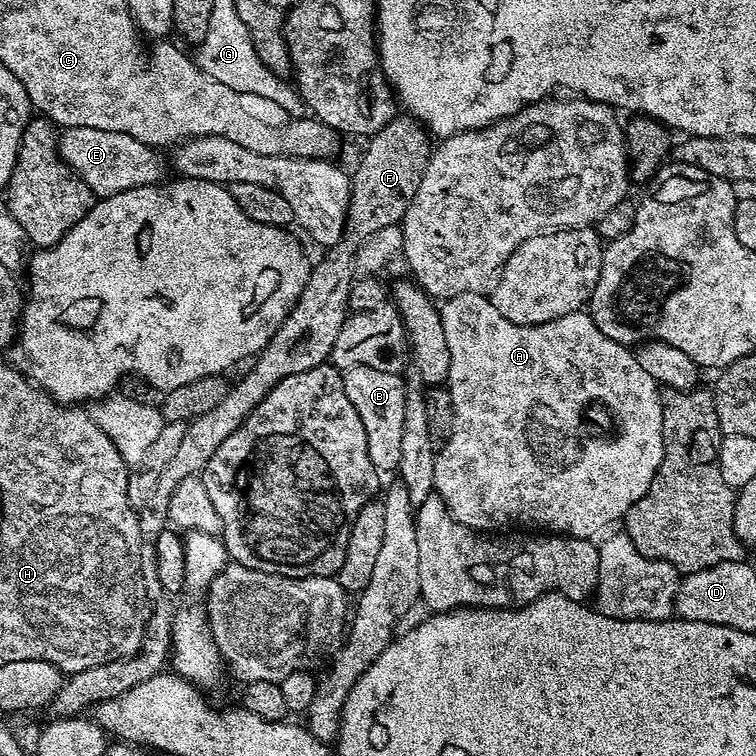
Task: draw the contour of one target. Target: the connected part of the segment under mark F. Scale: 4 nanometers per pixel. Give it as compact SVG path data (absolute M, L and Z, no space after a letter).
M400 114L397 115L395 120L390 121L386 126L382 126L382 130L378 130L367 141L368 149L361 154L360 165L357 166L356 173L353 171L350 176L352 198L348 203L348 221L344 223L343 236L337 244L331 245L325 251L328 253L325 254L324 260L318 261L317 264L315 261L311 265L308 281L302 290L302 294L296 299L296 305L292 307L280 329L272 335L267 346L251 361L251 364L253 363L252 369L237 384L233 383L229 387L226 398L222 402L218 402L218 406L214 406L212 412L202 414L185 427L182 434L182 443L178 445L178 450L174 450L174 458L170 458L166 470L162 470L162 478L158 478L158 487L154 490L154 494L145 506L137 511L141 538L140 553L143 560L141 567L146 571L149 603L146 630L138 650L133 656L124 656L121 660L111 660L97 668L87 668L81 672L71 673L58 690L58 694L52 699L50 711L53 712L51 714L53 717L67 718L81 715L86 711L84 709L88 707L88 709L91 709L110 698L118 698L118 694L126 694L126 690L134 690L134 686L138 686L138 682L146 682L146 678L154 678L157 673L165 669L171 655L173 618L176 613L176 606L173 606L171 595L168 594L160 582L155 558L155 543L158 542L158 536L169 527L170 494L174 494L178 482L182 482L191 476L200 476L203 473L206 462L210 462L214 450L218 450L218 446L222 446L222 442L226 442L226 438L230 438L230 434L234 434L234 430L238 430L238 426L242 426L242 422L256 409L258 402L262 402L262 398L266 398L266 394L270 394L270 390L274 390L274 386L278 386L278 382L282 382L282 378L290 378L290 374L302 374L306 370L314 370L314 366L325 363L331 357L334 342L338 338L338 330L342 330L342 326L350 315L348 299L350 298L350 286L358 276L356 265L358 250L370 238L370 234L378 234L378 230L386 230L386 226L394 226L403 221L406 210L414 202L414 194L418 194L418 186L422 186L422 174L426 174L426 166L430 155L428 140L430 141L430 133L419 120L408 114Z

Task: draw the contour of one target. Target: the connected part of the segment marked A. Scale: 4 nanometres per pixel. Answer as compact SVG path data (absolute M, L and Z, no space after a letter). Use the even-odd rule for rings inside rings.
M463 292L457 296L447 297L439 305L440 317L442 318L442 330L446 330L446 342L450 346L450 374L446 381L446 386L450 390L450 398L454 402L454 434L450 434L448 440L443 441L442 447L437 451L436 461L434 462L434 482L436 483L435 491L444 499L448 507L448 513L458 522L462 522L467 528L474 528L477 532L485 534L491 533L491 528L512 528L508 530L516 530L519 524L528 524L532 520L533 529L539 530L544 534L559 534L561 536L571 536L573 538L596 538L605 530L611 529L612 523L623 521L624 515L630 510L630 506L634 506L634 502L638 502L638 498L642 498L642 494L646 494L646 490L650 490L650 482L654 478L654 474L658 470L658 466L662 462L662 454L664 453L664 443L662 442L662 406L660 405L661 385L657 384L654 378L650 378L650 374L646 374L646 370L642 370L642 366L638 362L635 351L631 347L614 342L614 338L606 338L606 334L602 334L602 330L598 330L598 326L592 321L591 315L587 311L571 312L570 314L562 314L562 318L554 318L545 324L515 324L506 318L503 314L498 314L498 310L492 305L491 299L483 292ZM587 404L605 404L612 411L612 416L616 419L616 424L620 429L616 432L613 440L595 440L592 436L584 433L584 407Z

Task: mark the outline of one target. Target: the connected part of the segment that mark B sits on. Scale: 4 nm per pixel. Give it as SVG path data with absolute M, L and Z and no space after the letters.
M354 366L344 372L346 398L354 402L358 418L362 418L362 430L366 430L366 446L370 450L370 462L377 472L395 473L402 458L402 424L406 418L406 380L399 372L374 370L374 366Z

